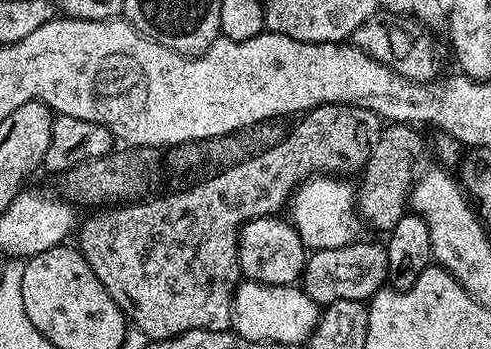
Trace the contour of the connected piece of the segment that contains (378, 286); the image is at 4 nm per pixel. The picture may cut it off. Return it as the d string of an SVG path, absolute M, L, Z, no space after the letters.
M363 240L338 248L318 248L306 255L305 271L299 284L317 305L334 304L340 300L365 302L386 287L389 271L384 243L372 244L369 240Z

